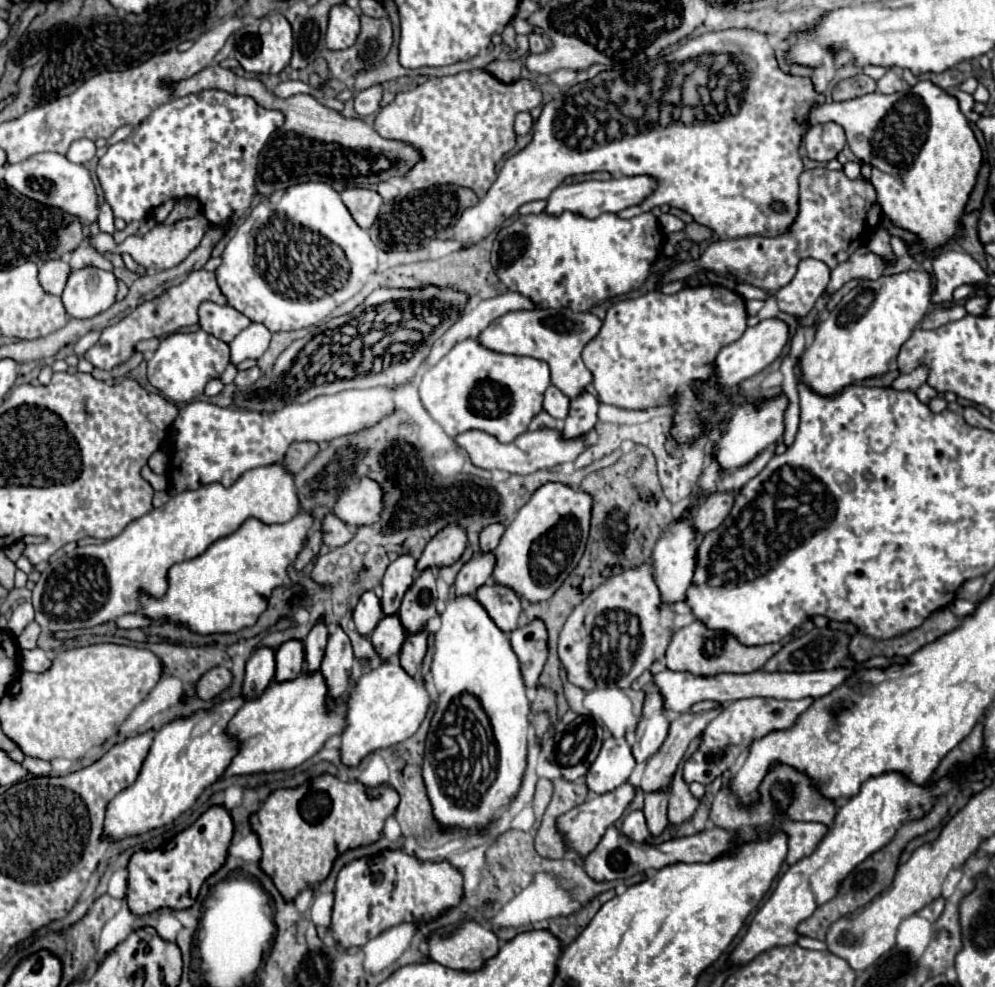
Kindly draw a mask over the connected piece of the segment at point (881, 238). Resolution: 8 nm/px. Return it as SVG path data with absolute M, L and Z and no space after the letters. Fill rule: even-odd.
M878 229L878 231L872 235L868 247L870 247L870 251L874 251L876 255L882 255L888 263L894 263L896 259L894 259L894 253L892 253L892 249L890 249L888 239L890 239L888 231L886 231L886 229Z

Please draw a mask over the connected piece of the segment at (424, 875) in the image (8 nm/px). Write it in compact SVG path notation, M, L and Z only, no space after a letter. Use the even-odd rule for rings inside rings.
M384 849L374 857L360 857L346 863L336 879L332 929L342 947L360 947L368 939L404 921L426 921L458 905L464 895L462 873L448 861L422 861L402 849Z

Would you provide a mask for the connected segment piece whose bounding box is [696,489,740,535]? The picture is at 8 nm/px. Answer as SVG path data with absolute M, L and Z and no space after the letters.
M740 489L716 491L716 493L708 495L708 499L696 511L698 533L704 535L704 533L712 531L714 527L718 527L728 517L728 513L730 513L738 495L740 495Z

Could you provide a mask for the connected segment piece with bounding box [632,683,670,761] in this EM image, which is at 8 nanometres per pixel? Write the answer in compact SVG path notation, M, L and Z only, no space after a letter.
M650 683L646 685L644 693L646 699L642 707L642 717L636 727L636 743L632 747L636 761L648 761L650 755L654 755L654 751L658 751L658 747L662 745L662 739L666 739L670 727L664 709L664 697L658 687Z

